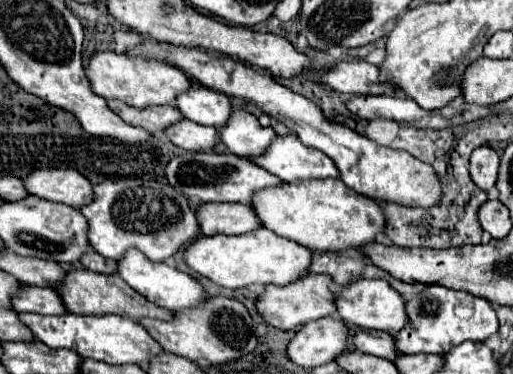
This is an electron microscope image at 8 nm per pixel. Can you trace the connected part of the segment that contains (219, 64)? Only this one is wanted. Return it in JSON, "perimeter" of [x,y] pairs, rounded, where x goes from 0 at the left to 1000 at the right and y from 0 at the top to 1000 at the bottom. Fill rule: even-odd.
{"perimeter":[[[283,104],[279,115],[271,115],[271,126],[263,136],[251,136],[251,147],[275,147],[287,158],[322,163],[326,174],[337,174],[337,179],[345,174],[353,190],[376,201],[392,227],[407,238],[431,243],[450,259],[470,259],[474,270],[505,281],[520,307],[544,318],[571,356],[579,356],[591,388],[630,404],[653,436],[665,484],[696,516],[719,521],[731,537],[770,537],[793,553],[844,553],[844,543],[852,543],[852,532],[860,527],[856,473],[848,468],[836,436],[813,430],[797,409],[735,388],[731,377],[692,356],[673,334],[637,324],[626,291],[610,270],[536,222],[520,190],[497,190],[474,168],[435,152],[431,142],[376,136],[376,126],[365,126],[365,131],[337,126],[329,115],[318,120],[294,104]]]}

